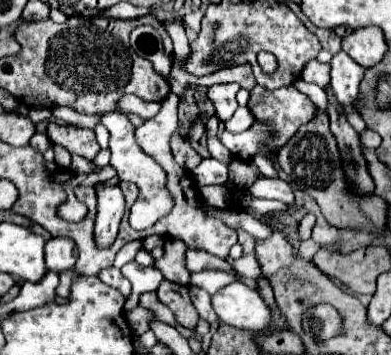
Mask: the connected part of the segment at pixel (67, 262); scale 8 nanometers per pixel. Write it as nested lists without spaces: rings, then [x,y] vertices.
[[[52,238],[46,242],[46,268],[60,274],[76,264],[76,246],[70,238]]]

